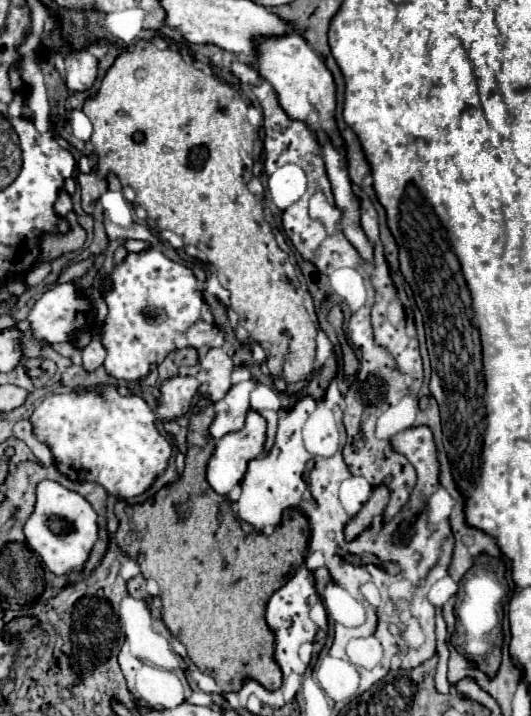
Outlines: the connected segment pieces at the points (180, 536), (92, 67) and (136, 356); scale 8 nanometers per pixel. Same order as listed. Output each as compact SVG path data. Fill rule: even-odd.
M188 447L188 453L186 453L186 469L184 469L184 477L176 483L172 483L172 487L166 487L162 489L162 493L158 493L152 501L146 501L142 505L128 505L124 501L118 501L116 503L116 517L120 519L120 527L116 531L116 543L120 545L120 549L130 557L134 559L138 565L140 565L140 571L146 579L156 579L160 583L160 599L162 599L162 619L166 623L166 627L170 629L170 633L186 647L186 655L188 659L202 671L202 673L208 673L210 677L214 677L214 681L218 683L218 687L222 689L222 693L228 693L228 691L238 691L244 681L248 679L254 679L258 681L264 689L268 691L276 691L282 683L282 671L278 667L278 663L274 663L274 635L272 631L266 627L266 619L264 619L264 613L266 613L266 603L270 599L270 595L282 587L292 575L294 571L302 565L304 561L304 555L308 551L308 519L292 509L292 511L286 511L284 517L282 517L282 525L272 533L272 535L264 535L264 533L250 533L246 535L240 525L236 523L234 515L230 513L230 501L222 495L218 495L208 483L206 483L206 463L210 459L210 449L206 447L206 453L204 449L198 449L198 447Z
M72 51L66 57L66 87L72 93L88 91L98 75L98 59L88 51Z
M154 247L140 253L128 253L124 261L116 265L112 273L106 275L106 279L102 281L102 287L106 293L106 305L108 305L108 315L100 329L100 339L106 349L104 369L114 379L124 379L124 381L146 377L152 363L162 363L168 353L178 349L182 345L182 339L188 327L200 319L200 309L204 305L204 299L194 293L196 277L192 275L192 271L184 265L170 261L164 253L160 253Z

